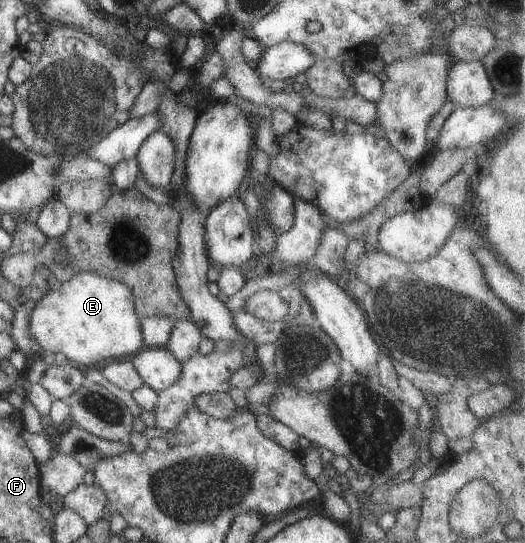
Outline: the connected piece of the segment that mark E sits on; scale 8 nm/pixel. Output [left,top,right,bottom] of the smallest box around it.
[28,272,143,369]

